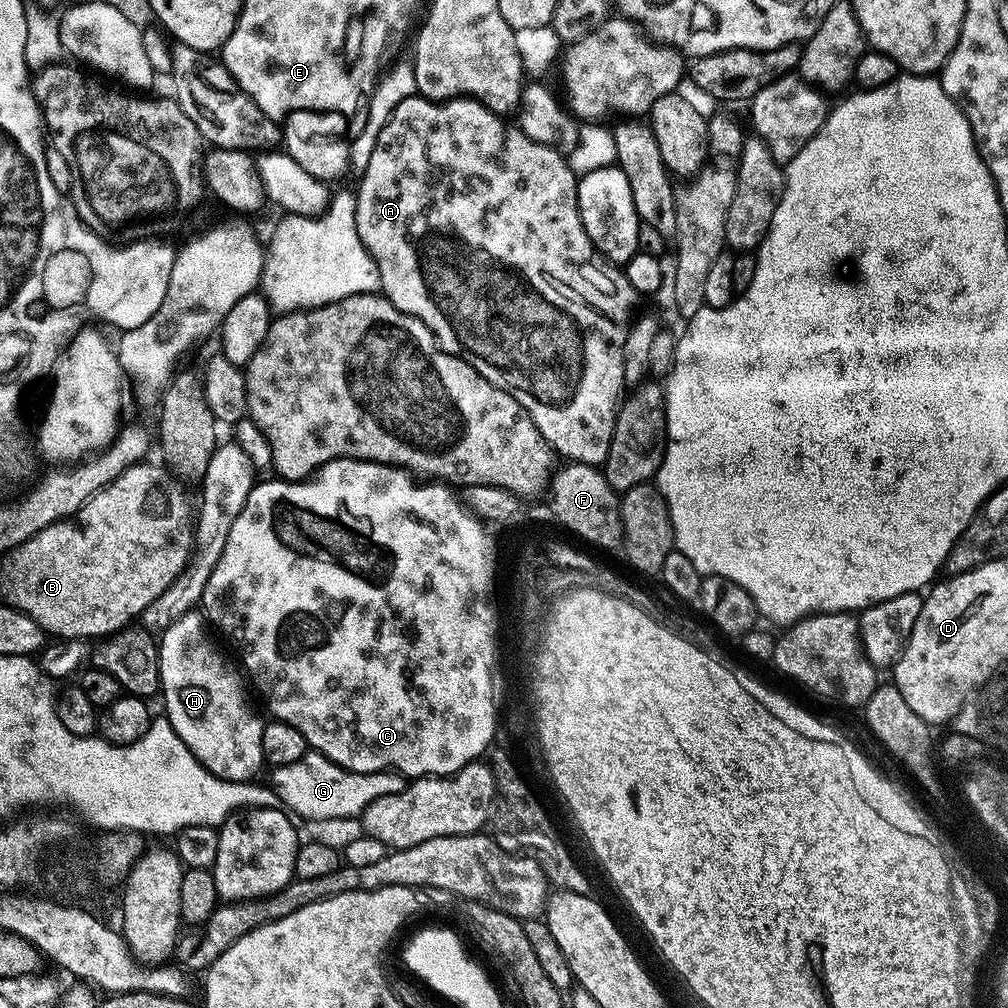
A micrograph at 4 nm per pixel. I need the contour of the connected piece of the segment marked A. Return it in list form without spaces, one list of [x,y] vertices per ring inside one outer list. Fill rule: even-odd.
[[[417,94],[398,102],[382,126],[378,142],[374,142],[370,162],[366,162],[362,170],[361,176],[364,177],[360,180],[360,189],[356,188],[354,192],[358,238],[378,266],[380,292],[393,306],[421,320],[443,351],[452,356],[463,356],[466,363],[474,366],[474,370],[486,378],[486,382],[510,393],[530,414],[553,453],[560,455],[561,452],[565,456],[563,459],[568,462],[600,466],[608,457],[618,409],[626,392],[624,347],[633,319],[632,303],[638,300],[638,294],[634,286],[630,286],[623,271],[600,255],[590,242],[578,210],[578,176],[572,173],[571,166],[564,161],[567,159],[550,146],[542,146],[526,138],[519,126],[512,126],[504,136],[504,124],[500,120],[503,119],[497,113],[471,98],[437,102]]]

